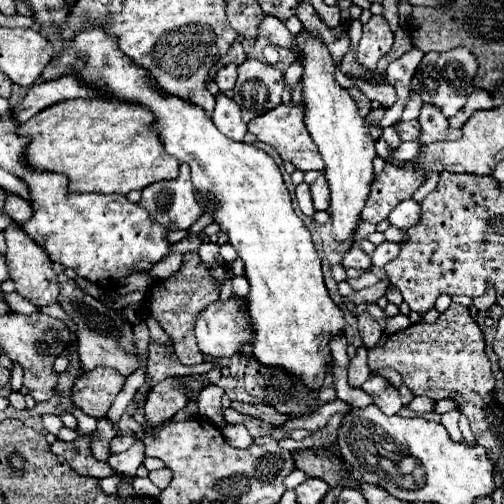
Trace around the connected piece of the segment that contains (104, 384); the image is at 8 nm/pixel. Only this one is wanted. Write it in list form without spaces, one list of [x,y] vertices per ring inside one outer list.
[[[99,366],[84,376],[84,382],[78,382],[74,386],[72,398],[86,414],[96,418],[106,416],[116,394],[124,386],[124,380],[126,378],[120,376],[120,372],[114,368]]]

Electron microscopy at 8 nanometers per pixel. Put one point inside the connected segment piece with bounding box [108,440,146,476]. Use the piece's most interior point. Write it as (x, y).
(127, 462)

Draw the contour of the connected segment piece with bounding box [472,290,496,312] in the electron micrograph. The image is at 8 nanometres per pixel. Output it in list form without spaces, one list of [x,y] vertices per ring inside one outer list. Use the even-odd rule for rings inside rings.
[[[488,290],[484,296],[478,296],[478,298],[474,298],[472,300],[472,304],[480,310],[480,312],[484,312],[484,310],[488,310],[492,304],[496,302],[496,296],[494,296],[494,290]]]

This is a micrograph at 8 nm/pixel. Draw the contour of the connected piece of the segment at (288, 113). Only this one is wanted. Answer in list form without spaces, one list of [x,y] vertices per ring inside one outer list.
[[[280,104],[274,110],[268,110],[266,114],[258,116],[256,120],[250,120],[248,130],[262,142],[270,144],[284,162],[292,162],[298,170],[324,170],[324,160],[316,148],[316,144],[312,142],[310,134],[306,132],[304,126],[304,108],[302,106],[294,106],[294,104]]]

